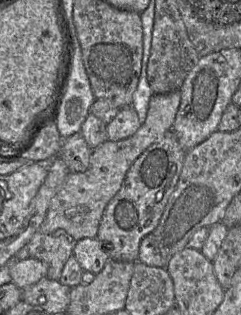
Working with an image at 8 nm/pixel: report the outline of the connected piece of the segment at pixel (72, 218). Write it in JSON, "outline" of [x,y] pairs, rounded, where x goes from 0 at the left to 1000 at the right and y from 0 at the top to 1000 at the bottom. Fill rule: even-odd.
{"outline":[[[743,286],[639,298],[618,321],[606,381],[548,432],[494,444],[444,444],[378,476],[369,530],[353,546],[290,546],[253,600],[216,629],[174,711],[116,768],[124,816],[195,838],[195,879],[245,889],[282,819],[320,768],[349,756],[398,756],[440,654],[498,603],[527,543],[552,514],[685,422],[714,416],[751,302]]]}

